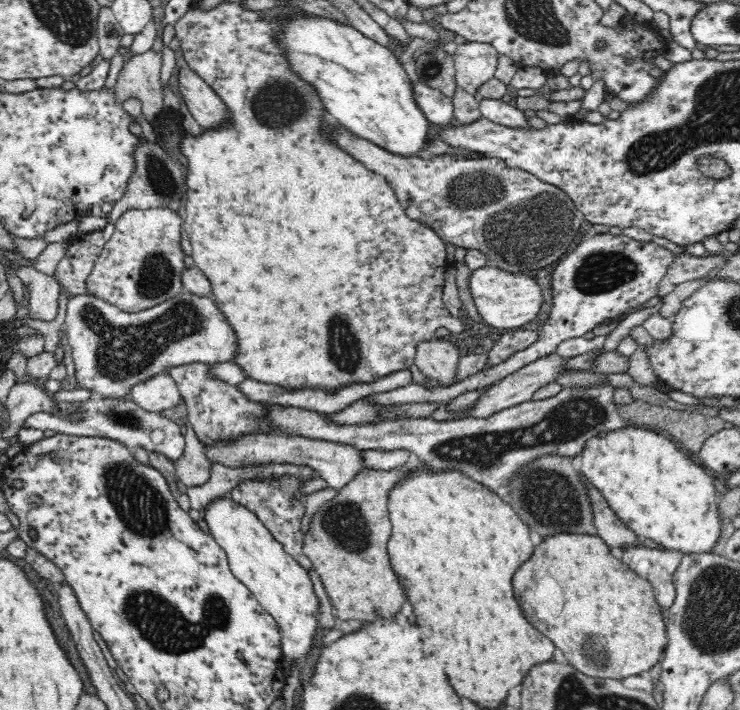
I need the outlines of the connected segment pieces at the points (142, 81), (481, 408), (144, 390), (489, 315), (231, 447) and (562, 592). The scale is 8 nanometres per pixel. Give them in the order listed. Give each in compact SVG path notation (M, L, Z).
M150 49L134 55L125 65L113 89L116 104L121 106L130 96L139 99L143 115L154 127L163 109L160 85L162 53Z
M592 351L571 359L564 359L558 355L558 353L552 353L534 362L530 362L530 364L520 368L520 370L516 370L516 372L505 376L502 380L498 380L498 382L492 386L482 389L479 392L478 400L472 404L472 407L464 412L462 418L472 418L473 420L488 418L492 416L492 414L496 414L496 412L529 401L540 386L546 384L546 382L554 381L554 378L556 378L560 372L564 372L564 370L593 370L594 365L592 365L592 358L600 353L600 351Z
M166 372L154 374L130 388L129 395L138 406L150 413L177 409L181 396L177 382Z
M489 264L472 272L470 291L484 323L499 329L520 330L524 324L539 316L543 304L542 290L530 274L532 273L513 274Z
M285 433L242 435L231 443L218 443L213 447L205 447L205 449L212 463L217 462L230 468L238 468L242 464L245 464L247 467L252 464L270 462L306 465L314 469L317 476L324 478L328 486L334 488L334 490L340 490L342 486L346 486L348 482L354 480L354 477L359 472L372 469L369 466L365 466L363 451L354 448L350 444L309 439L298 435L289 436Z
M560 533L545 539L514 574L514 594L528 622L560 648L570 665L597 679L623 680L651 669L662 660L668 644L666 622L651 582L614 558L598 534Z

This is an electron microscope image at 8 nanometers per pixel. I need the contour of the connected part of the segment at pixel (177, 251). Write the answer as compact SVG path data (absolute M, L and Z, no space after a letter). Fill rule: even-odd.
M128 208L116 218L114 232L106 241L88 277L88 289L98 299L124 312L141 312L186 292L182 283L184 256L181 234L183 218L173 209Z

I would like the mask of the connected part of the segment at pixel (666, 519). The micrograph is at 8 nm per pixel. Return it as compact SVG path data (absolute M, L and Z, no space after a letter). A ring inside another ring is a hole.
M643 426L601 432L587 440L577 462L578 471L604 495L618 518L641 540L650 538L665 549L683 555L715 552L722 519L714 476L688 459L685 450L676 447L670 439Z

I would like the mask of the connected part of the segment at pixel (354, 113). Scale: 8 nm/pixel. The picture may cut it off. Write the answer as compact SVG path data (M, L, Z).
M294 16L284 21L281 42L284 44L283 48L286 48L292 70L298 72L318 91L326 114L333 122L350 131L352 135L368 140L396 155L427 156L424 148L429 143L426 136L430 122L413 98L414 82L408 77L392 49L364 36L352 25L340 24L328 17L319 16Z

